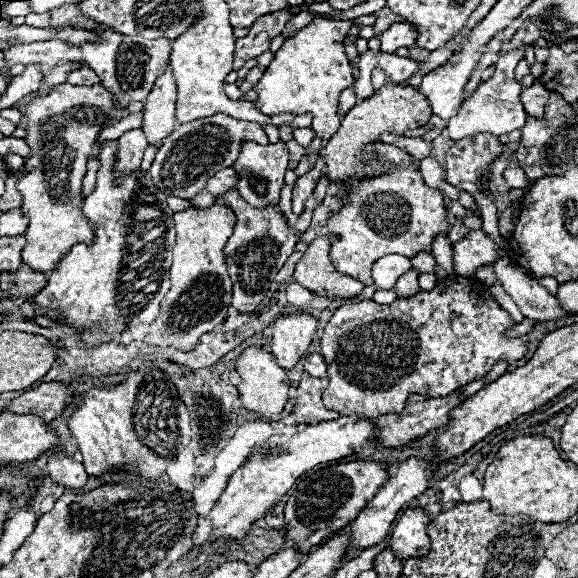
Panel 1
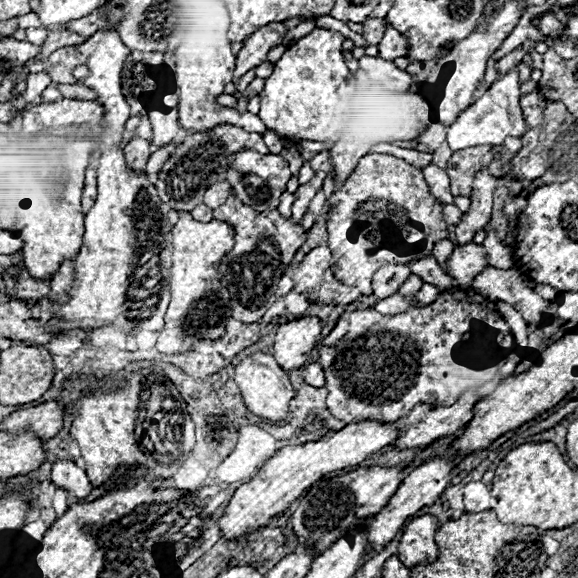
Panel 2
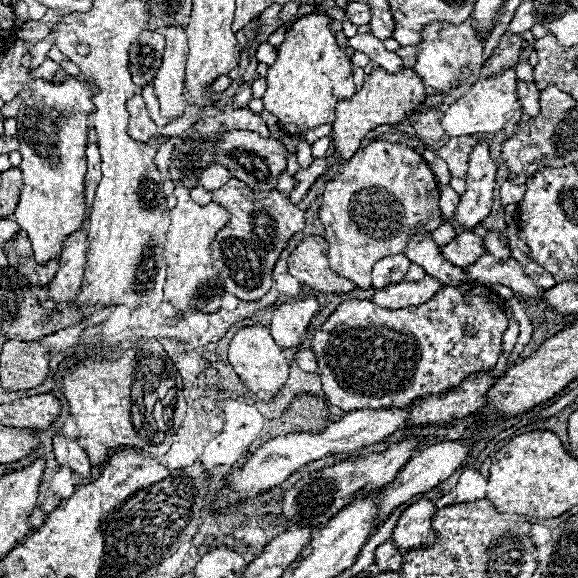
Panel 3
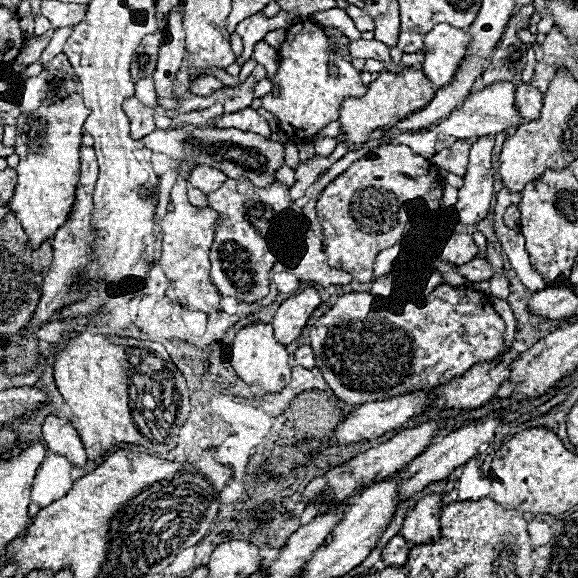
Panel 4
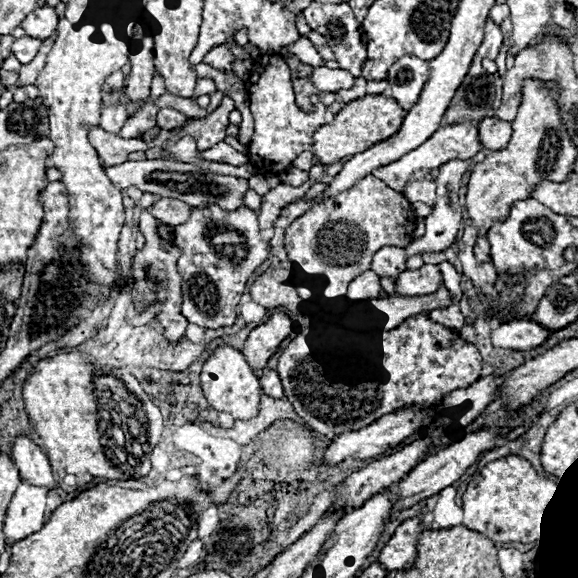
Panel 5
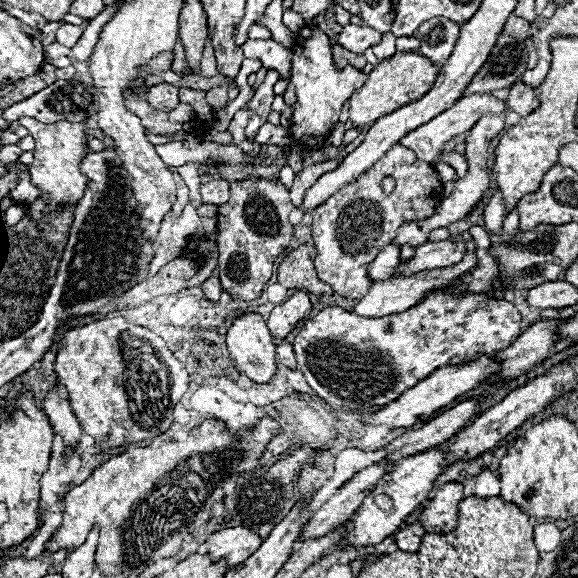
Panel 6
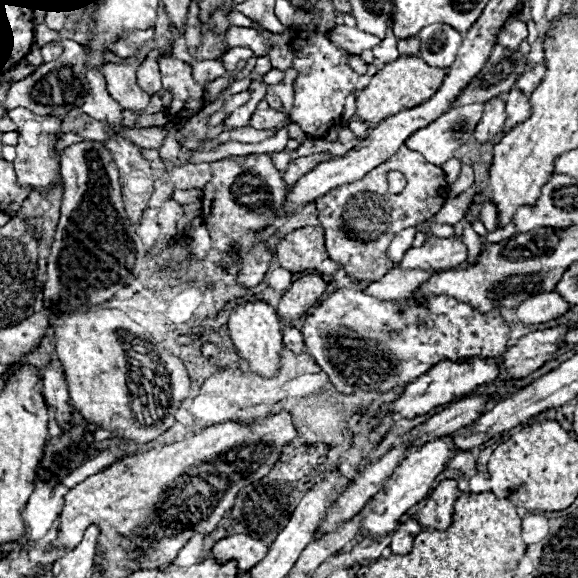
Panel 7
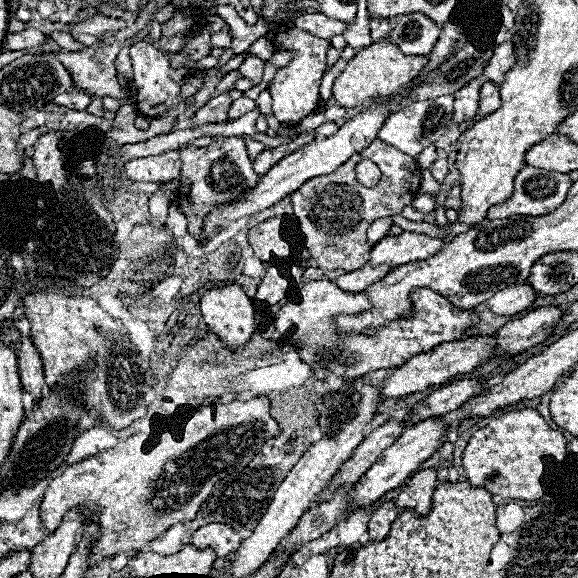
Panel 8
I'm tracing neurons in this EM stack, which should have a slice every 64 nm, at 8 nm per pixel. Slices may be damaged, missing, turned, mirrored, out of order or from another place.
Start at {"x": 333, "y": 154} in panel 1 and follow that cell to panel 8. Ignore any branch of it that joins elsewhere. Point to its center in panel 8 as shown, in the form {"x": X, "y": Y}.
{"x": 382, "y": 70}

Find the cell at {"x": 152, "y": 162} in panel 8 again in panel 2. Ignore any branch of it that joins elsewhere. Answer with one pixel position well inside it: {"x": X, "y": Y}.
{"x": 216, "y": 197}

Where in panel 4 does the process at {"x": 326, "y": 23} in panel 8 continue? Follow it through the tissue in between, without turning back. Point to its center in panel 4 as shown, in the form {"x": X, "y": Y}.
{"x": 377, "y": 50}

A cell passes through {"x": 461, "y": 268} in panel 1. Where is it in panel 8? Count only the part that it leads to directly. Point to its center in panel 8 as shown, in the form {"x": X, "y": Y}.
{"x": 410, "y": 246}

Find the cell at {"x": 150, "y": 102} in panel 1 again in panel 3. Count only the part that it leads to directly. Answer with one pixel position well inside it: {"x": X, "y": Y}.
{"x": 169, "y": 86}

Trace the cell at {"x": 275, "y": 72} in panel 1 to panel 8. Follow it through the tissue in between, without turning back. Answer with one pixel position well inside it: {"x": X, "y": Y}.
{"x": 294, "y": 91}

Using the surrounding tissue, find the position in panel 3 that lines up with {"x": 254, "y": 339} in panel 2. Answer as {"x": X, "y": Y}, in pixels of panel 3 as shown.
{"x": 250, "y": 319}

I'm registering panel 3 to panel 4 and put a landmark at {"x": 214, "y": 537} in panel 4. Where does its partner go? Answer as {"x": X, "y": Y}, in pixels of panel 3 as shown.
{"x": 201, "y": 538}

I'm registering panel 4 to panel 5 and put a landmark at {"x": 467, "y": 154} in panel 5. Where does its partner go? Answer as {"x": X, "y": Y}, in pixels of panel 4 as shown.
{"x": 499, "y": 124}

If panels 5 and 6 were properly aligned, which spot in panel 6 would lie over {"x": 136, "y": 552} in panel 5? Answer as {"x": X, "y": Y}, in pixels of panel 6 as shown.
{"x": 162, "y": 510}

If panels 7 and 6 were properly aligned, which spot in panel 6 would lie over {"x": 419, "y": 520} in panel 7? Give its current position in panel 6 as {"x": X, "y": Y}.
{"x": 427, "y": 517}

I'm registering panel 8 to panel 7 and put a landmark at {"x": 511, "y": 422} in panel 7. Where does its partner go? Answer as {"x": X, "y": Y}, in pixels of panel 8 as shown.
{"x": 486, "y": 412}

